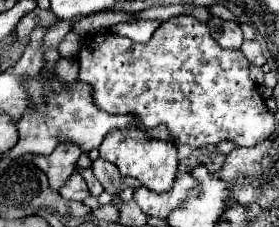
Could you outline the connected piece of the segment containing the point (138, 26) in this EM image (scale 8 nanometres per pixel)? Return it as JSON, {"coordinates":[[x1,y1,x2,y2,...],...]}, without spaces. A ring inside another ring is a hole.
{"coordinates":[[134,21,134,23,120,23,118,27,112,27,110,31,114,35,128,37,136,43,146,43,150,41,152,33,160,27,160,21]]}

